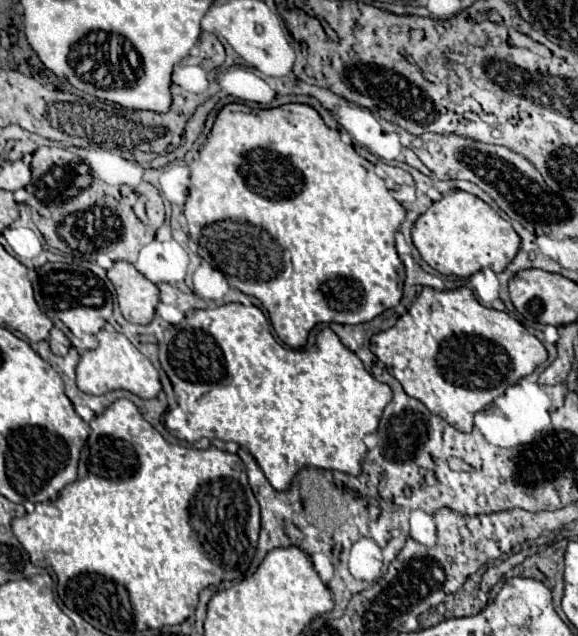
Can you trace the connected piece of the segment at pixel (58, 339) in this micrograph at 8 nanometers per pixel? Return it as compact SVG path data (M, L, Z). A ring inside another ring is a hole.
M52 328L50 330L50 334L52 334L52 338L50 338L50 350L56 354L56 356L66 356L68 354L68 350L70 350L70 340L66 338L66 334L60 330L60 328Z

